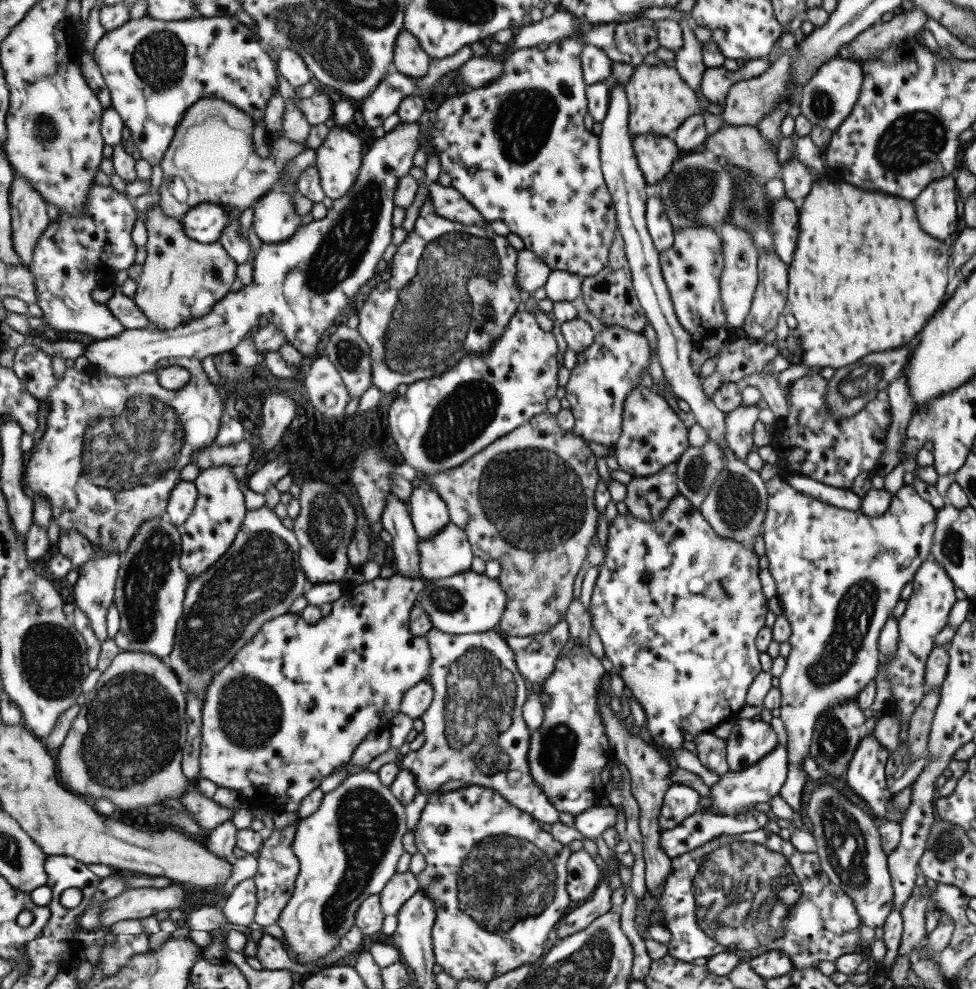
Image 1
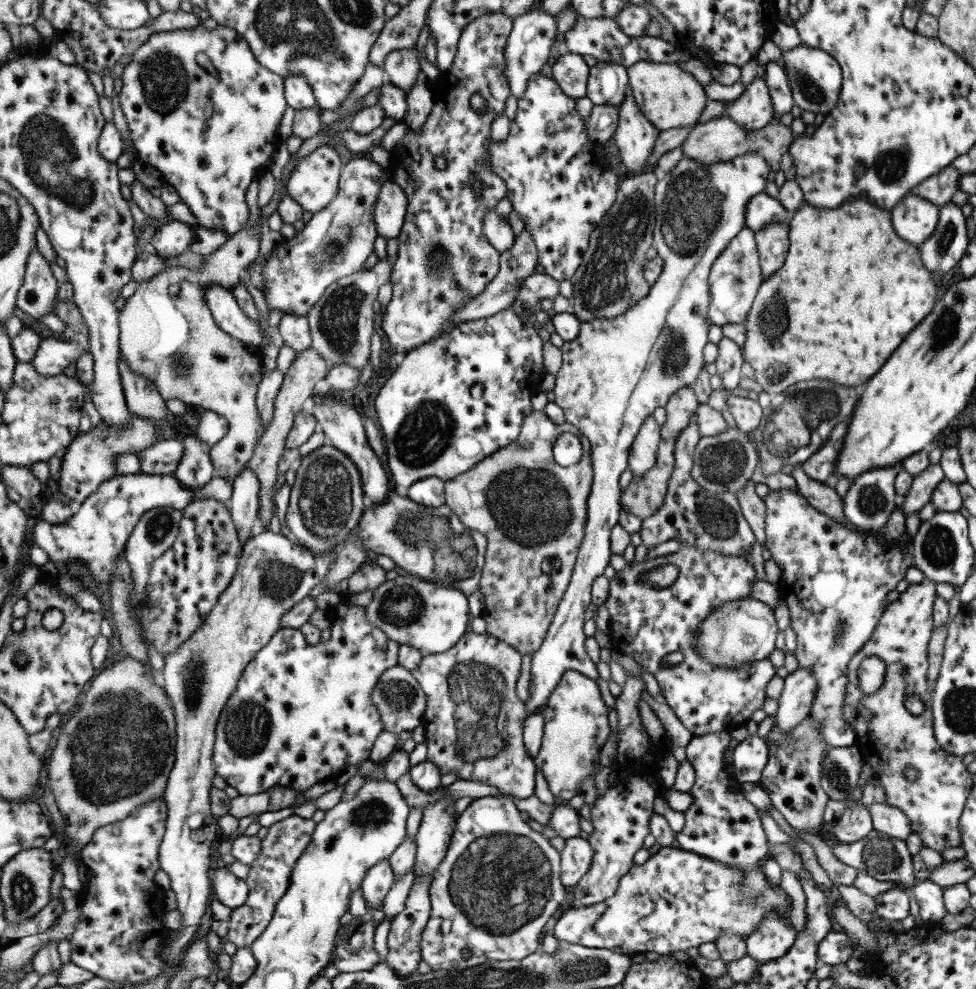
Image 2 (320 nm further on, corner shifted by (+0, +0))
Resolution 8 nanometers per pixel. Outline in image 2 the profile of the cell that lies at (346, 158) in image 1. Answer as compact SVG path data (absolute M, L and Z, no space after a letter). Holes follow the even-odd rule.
M332 144L323 145L298 162L286 182L287 195L298 201L305 211L312 214L324 211L340 192L340 176L343 166L345 164L342 161L342 156L337 154L337 150L332 147Z

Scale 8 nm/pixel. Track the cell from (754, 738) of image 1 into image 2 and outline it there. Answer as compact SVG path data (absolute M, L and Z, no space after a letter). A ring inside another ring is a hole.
M748 735L731 750L734 778L741 782L756 783L761 769L768 762L768 750L764 739Z

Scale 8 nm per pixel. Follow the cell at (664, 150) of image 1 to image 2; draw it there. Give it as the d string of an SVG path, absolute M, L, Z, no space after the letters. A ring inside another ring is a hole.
M629 94L617 106L618 122L612 142L624 169L641 172L650 169L646 164L659 138L659 130L651 125L635 106Z

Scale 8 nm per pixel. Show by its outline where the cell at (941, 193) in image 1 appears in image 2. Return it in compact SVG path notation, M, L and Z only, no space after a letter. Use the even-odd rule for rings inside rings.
M906 195L889 210L889 214L895 234L909 244L918 245L933 232L939 207L921 197Z

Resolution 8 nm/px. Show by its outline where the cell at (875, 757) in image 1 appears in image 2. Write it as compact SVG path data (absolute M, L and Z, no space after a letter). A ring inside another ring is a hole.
M856 802L852 806L845 805L845 810L841 813L840 818L836 820L835 826L833 826L833 836L841 844L851 844L865 838L873 829L868 807Z

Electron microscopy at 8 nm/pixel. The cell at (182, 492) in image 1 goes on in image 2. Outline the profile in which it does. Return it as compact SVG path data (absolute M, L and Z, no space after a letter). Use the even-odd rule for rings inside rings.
M187 435L181 439L185 443L184 459L179 463L174 475L185 486L203 488L217 474L210 453L212 448L200 441L196 435Z

